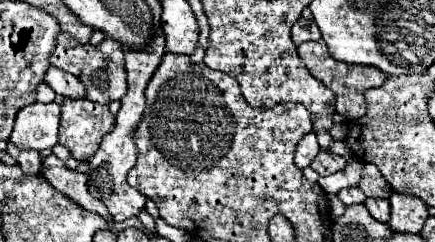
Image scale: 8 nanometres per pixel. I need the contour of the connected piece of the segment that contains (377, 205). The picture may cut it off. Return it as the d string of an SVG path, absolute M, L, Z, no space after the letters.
M367 198L365 206L373 214L375 220L379 220L379 222L389 220L389 200L387 198Z

